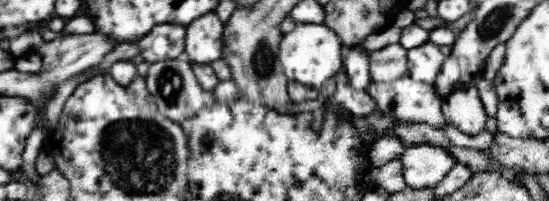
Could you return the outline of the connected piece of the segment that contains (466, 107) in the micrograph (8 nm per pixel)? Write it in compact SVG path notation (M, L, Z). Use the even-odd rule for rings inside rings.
M476 81L450 92L447 101L443 104L443 112L445 112L449 124L467 135L476 136L477 133L485 132L488 116Z

